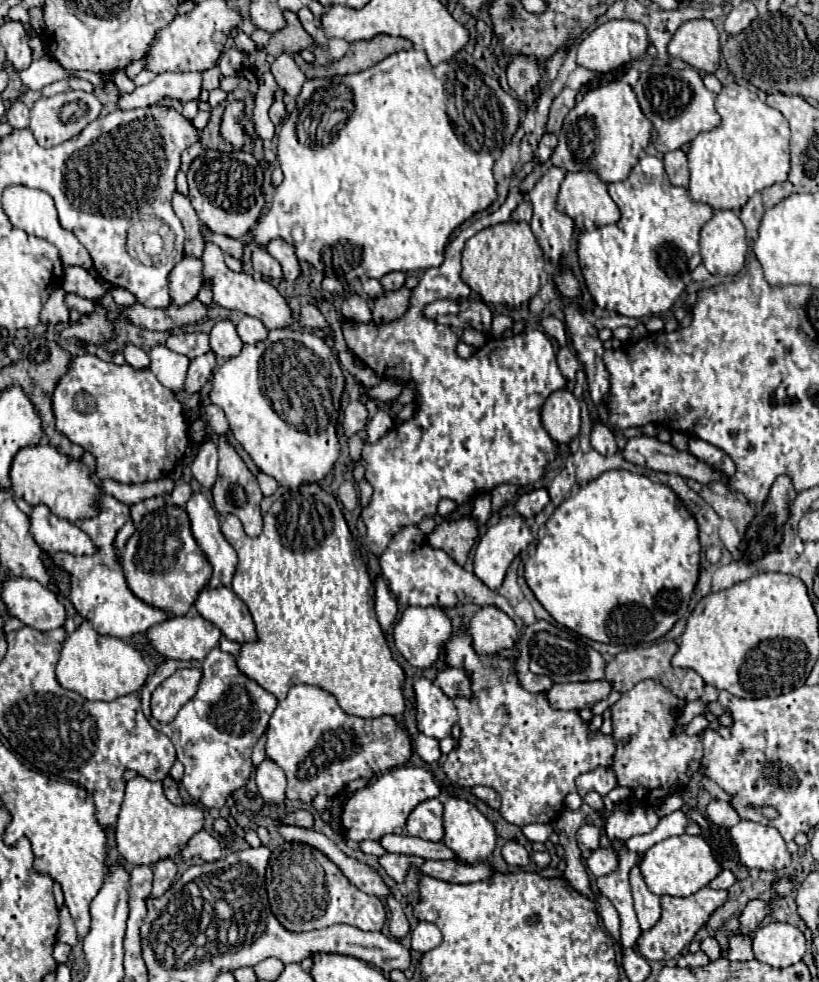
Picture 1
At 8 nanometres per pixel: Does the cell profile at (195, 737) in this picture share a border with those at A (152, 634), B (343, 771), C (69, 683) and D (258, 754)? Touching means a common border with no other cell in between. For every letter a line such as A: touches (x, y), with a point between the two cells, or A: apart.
A: touches (190, 660)
B: touches (270, 717)
C: touches (143, 684)
D: touches (253, 747)

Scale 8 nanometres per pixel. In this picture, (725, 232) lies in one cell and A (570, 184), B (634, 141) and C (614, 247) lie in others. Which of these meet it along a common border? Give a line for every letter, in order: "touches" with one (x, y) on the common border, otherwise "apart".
A: apart
B: apart
C: touches (700, 231)

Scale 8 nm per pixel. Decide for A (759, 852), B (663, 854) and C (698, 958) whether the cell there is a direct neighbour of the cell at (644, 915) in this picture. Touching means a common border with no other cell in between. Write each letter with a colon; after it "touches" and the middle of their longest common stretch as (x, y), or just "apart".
A: apart
B: touches (646, 883)
C: apart

